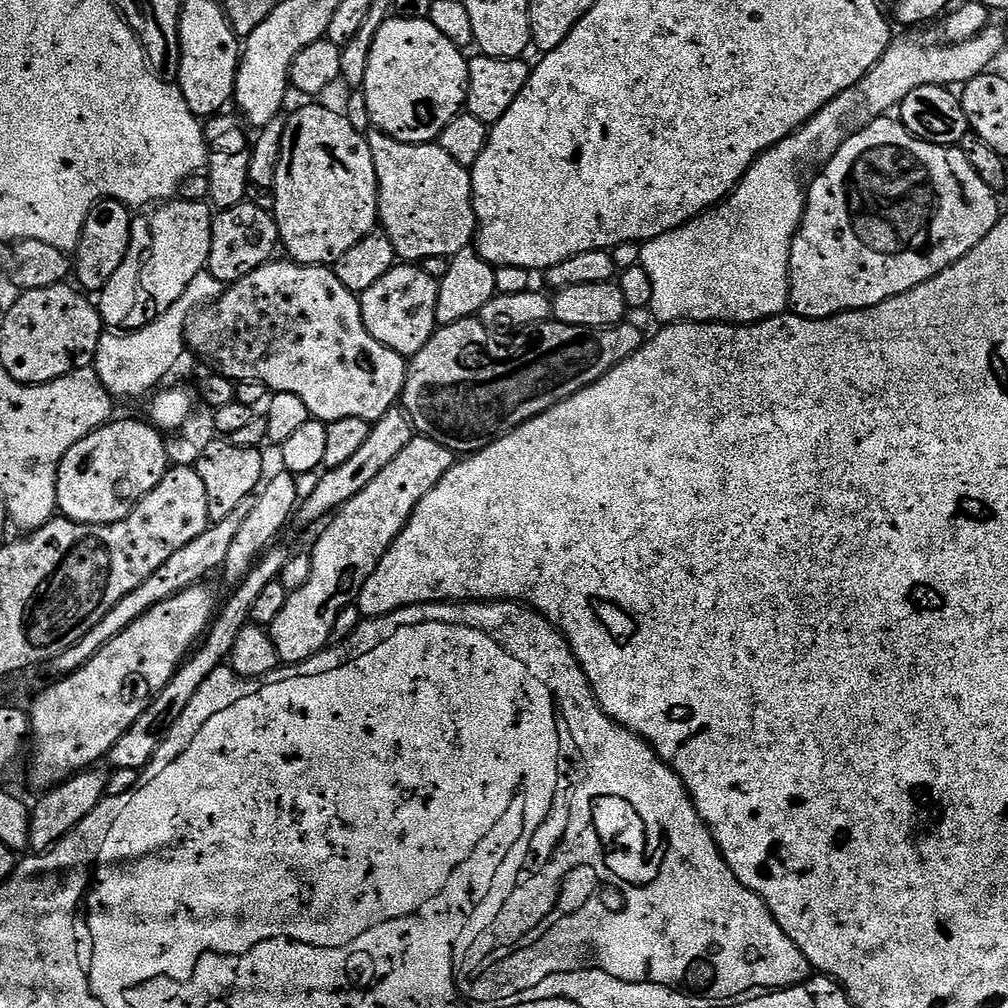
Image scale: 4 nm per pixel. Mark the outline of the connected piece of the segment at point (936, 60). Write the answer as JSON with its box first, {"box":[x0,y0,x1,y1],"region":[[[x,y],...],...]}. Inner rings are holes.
{"box":[639,26,1004,326],"region":[[[995,26],[983,28],[974,39],[967,40],[961,44],[948,44],[944,48],[927,48],[924,44],[919,44],[916,40],[900,40],[888,45],[888,49],[882,54],[880,61],[871,68],[863,78],[856,83],[853,88],[848,88],[842,94],[838,94],[830,101],[818,114],[814,114],[810,119],[802,125],[794,134],[790,134],[782,142],[778,142],[770,150],[766,150],[757,160],[750,166],[750,170],[740,180],[740,184],[730,193],[726,199],[721,200],[714,208],[709,208],[708,211],[700,216],[695,216],[690,222],[686,222],[682,226],[678,226],[678,230],[670,230],[666,234],[662,234],[653,240],[645,240],[642,244],[639,267],[646,270],[646,274],[650,274],[650,286],[654,286],[654,298],[650,309],[651,315],[654,314],[661,321],[661,325],[667,326],[670,324],[679,324],[681,322],[691,322],[694,324],[757,324],[759,320],[769,320],[771,316],[781,315],[789,307],[788,299],[788,267],[790,266],[790,254],[792,253],[792,243],[796,237],[796,232],[800,229],[800,219],[804,216],[804,201],[806,199],[806,184],[805,181],[800,181],[804,176],[804,168],[808,168],[811,164],[819,165],[821,162],[827,161],[828,157],[836,151],[840,145],[845,144],[855,132],[865,128],[866,125],[872,123],[873,120],[883,117],[888,112],[895,109],[906,98],[906,94],[910,94],[910,90],[918,90],[918,86],[930,86],[938,84],[941,86],[963,86],[969,84],[974,78],[985,75],[989,71],[988,68],[1000,56],[1000,51],[1004,48],[1004,32]]]}

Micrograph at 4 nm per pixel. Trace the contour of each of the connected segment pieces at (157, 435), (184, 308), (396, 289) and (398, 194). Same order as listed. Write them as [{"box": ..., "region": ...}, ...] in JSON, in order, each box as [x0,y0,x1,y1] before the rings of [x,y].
[{"box":[56,419,170,524],"region":[[[113,419],[66,450],[56,471],[56,507],[63,519],[79,524],[122,522],[162,482],[170,467],[168,445],[160,429],[144,420]]]},{"box":[94,270,225,398],"region":[[[203,270],[190,282],[182,296],[152,324],[136,331],[105,331],[98,342],[94,361],[98,378],[102,378],[102,386],[106,386],[113,398],[120,398],[140,396],[148,391],[151,393],[157,386],[163,385],[168,372],[175,370],[176,363],[186,353],[186,337],[192,317],[198,310],[203,310],[216,301],[225,287],[222,282],[218,282],[218,278],[214,278],[214,274]]]},{"box":[359,266,440,358],"region":[[[397,266],[391,268],[370,290],[359,293],[362,322],[368,333],[382,346],[411,358],[430,342],[436,323],[436,303],[440,289],[437,277],[423,272],[420,266]]]},{"box":[367,130,477,262],"region":[[[372,130],[367,133],[368,145],[372,151],[374,158],[374,170],[376,171],[376,186],[378,189],[378,220],[382,225],[382,231],[390,238],[390,242],[394,242],[394,250],[397,257],[404,262],[424,262],[420,260],[432,260],[435,256],[444,256],[443,258],[451,258],[456,256],[463,248],[469,247],[473,243],[474,237],[477,235],[476,215],[474,214],[474,206],[472,205],[472,174],[469,169],[462,167],[458,162],[454,162],[454,158],[450,158],[450,154],[446,154],[446,150],[440,148],[439,143],[431,144],[403,144],[398,142],[393,136],[379,130]]]}]

